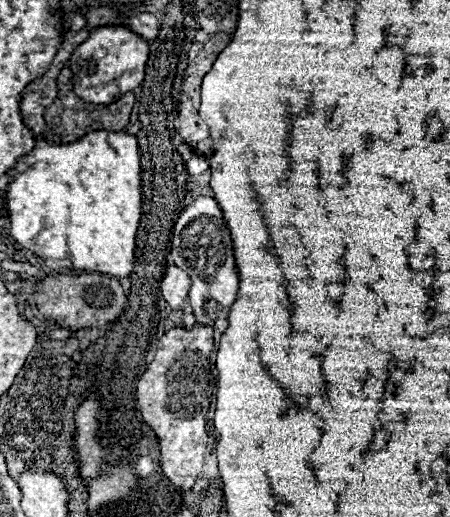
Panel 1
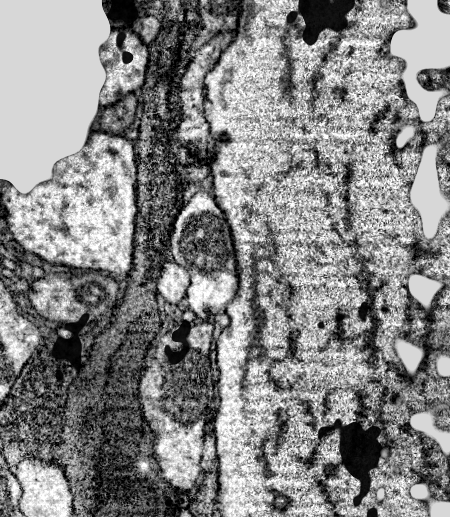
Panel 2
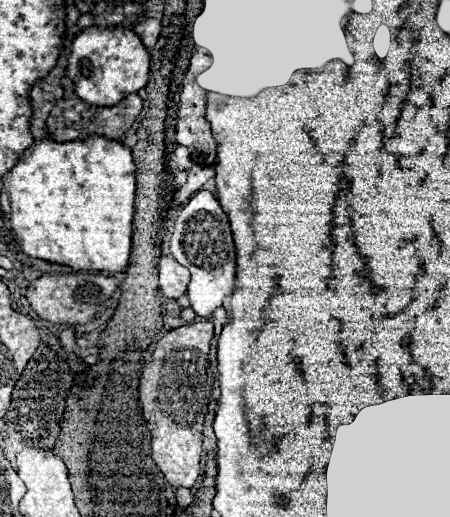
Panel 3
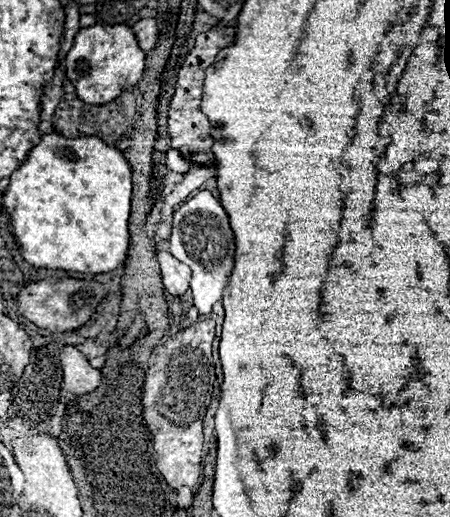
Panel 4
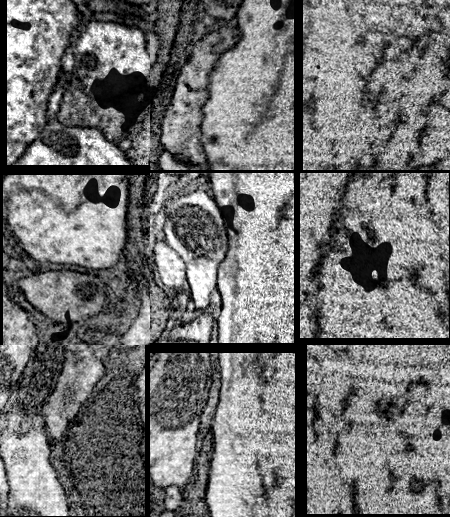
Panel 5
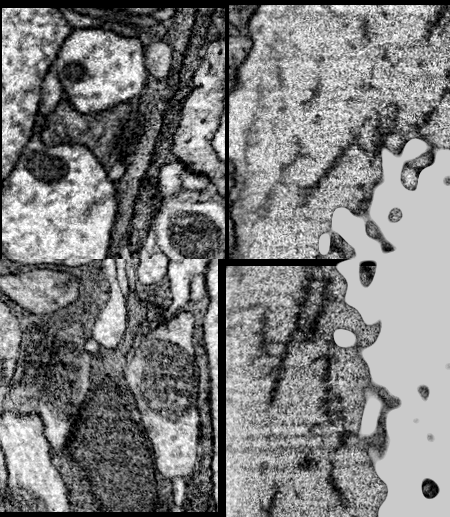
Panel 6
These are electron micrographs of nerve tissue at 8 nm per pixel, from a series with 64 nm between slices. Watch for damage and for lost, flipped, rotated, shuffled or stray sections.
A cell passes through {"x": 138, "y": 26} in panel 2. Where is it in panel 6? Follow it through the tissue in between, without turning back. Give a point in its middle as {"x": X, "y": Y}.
{"x": 159, "y": 53}

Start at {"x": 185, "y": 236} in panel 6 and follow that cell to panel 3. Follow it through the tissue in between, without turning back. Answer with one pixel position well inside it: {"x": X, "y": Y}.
{"x": 202, "y": 240}

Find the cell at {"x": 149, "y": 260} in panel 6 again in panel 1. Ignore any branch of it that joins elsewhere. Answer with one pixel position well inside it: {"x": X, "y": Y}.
{"x": 175, "y": 287}

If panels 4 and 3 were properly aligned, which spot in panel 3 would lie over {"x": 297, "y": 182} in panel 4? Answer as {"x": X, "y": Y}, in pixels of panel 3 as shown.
{"x": 295, "y": 185}

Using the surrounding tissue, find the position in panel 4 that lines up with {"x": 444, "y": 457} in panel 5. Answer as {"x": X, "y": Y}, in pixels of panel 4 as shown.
{"x": 447, "y": 463}

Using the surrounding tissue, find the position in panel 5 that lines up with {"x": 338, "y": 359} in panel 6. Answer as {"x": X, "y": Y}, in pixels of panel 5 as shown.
{"x": 339, "y": 349}

